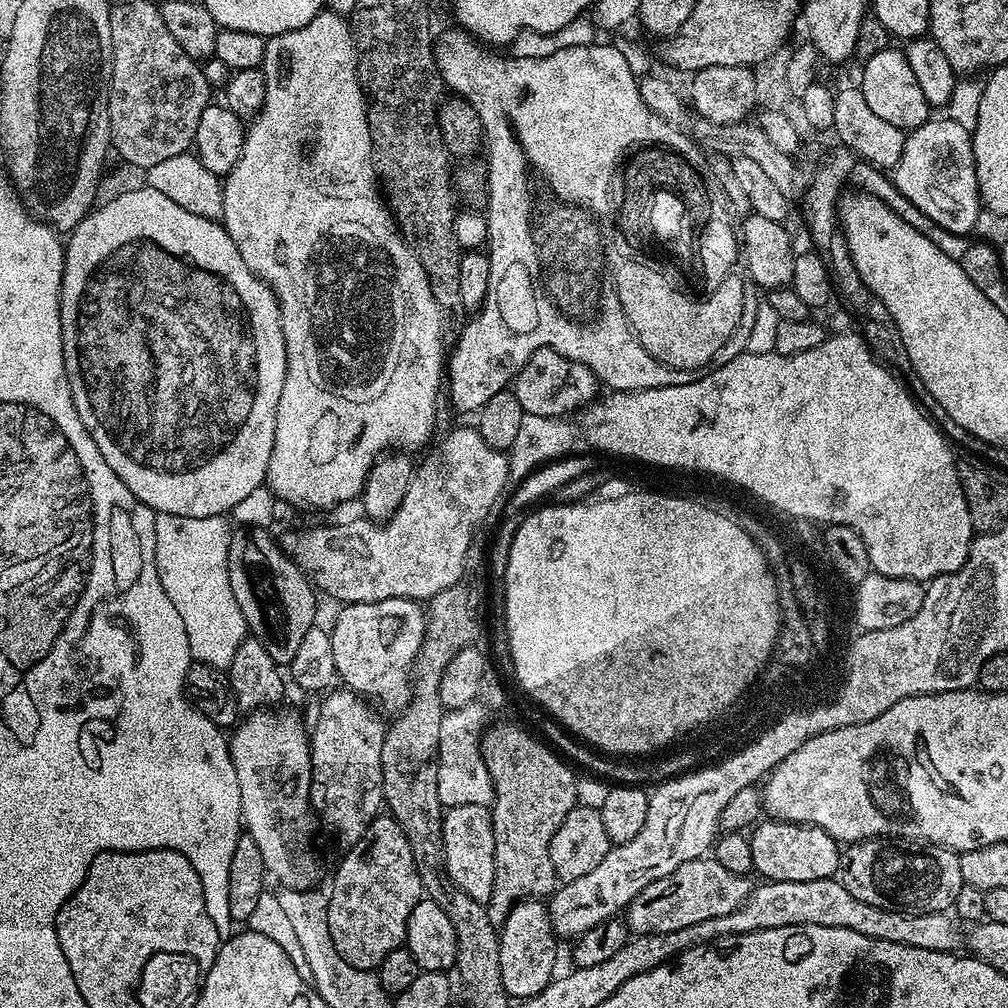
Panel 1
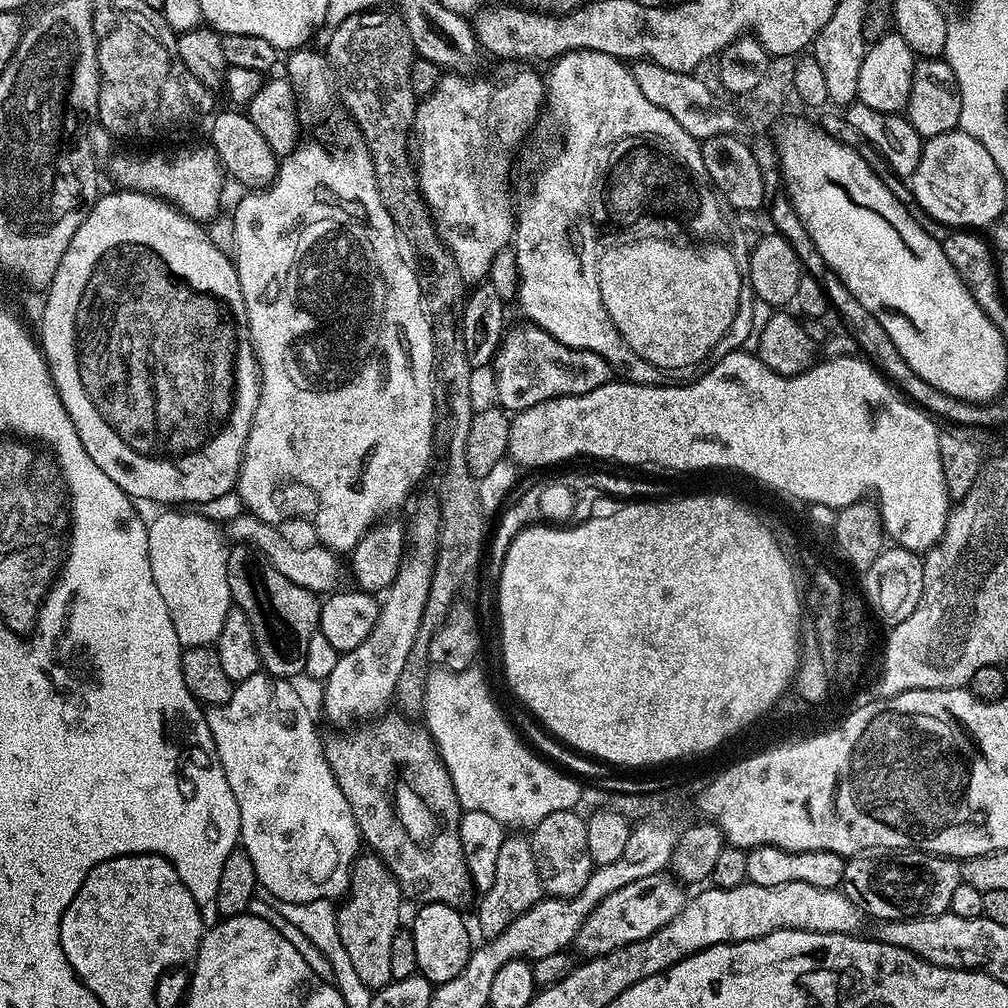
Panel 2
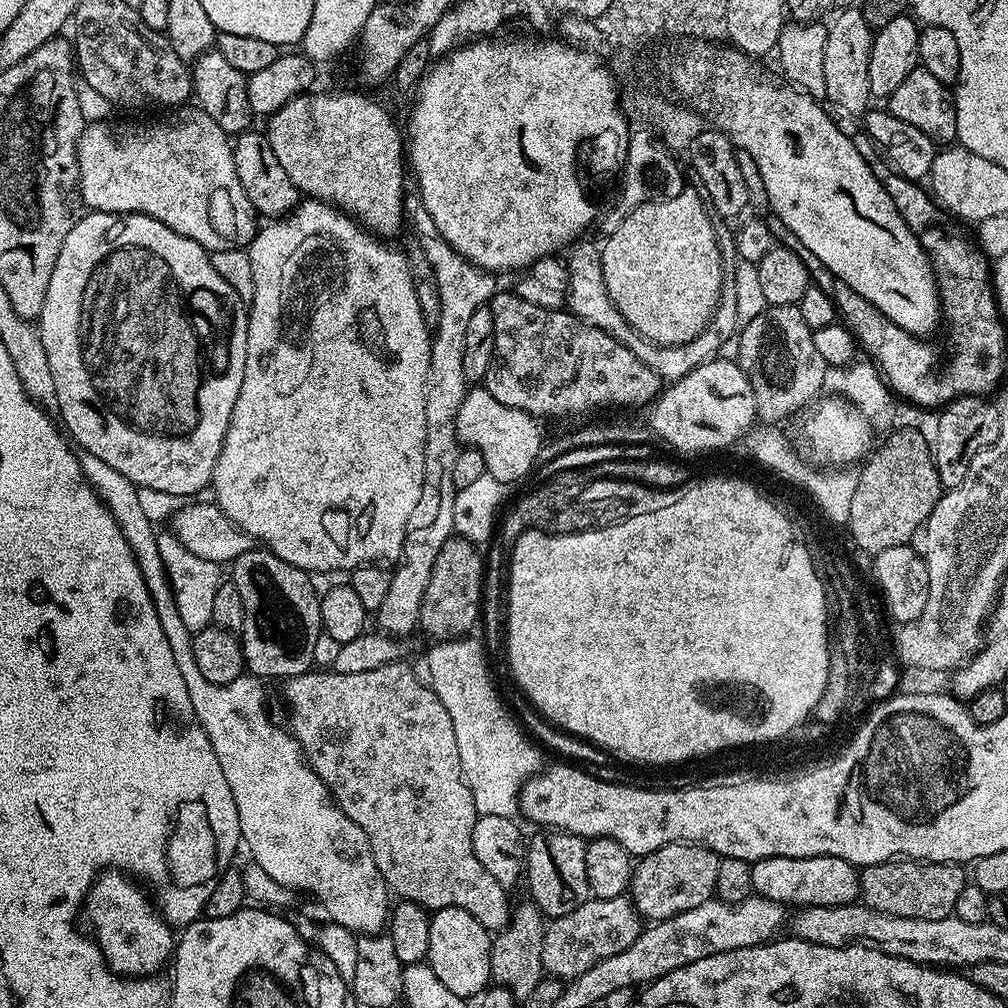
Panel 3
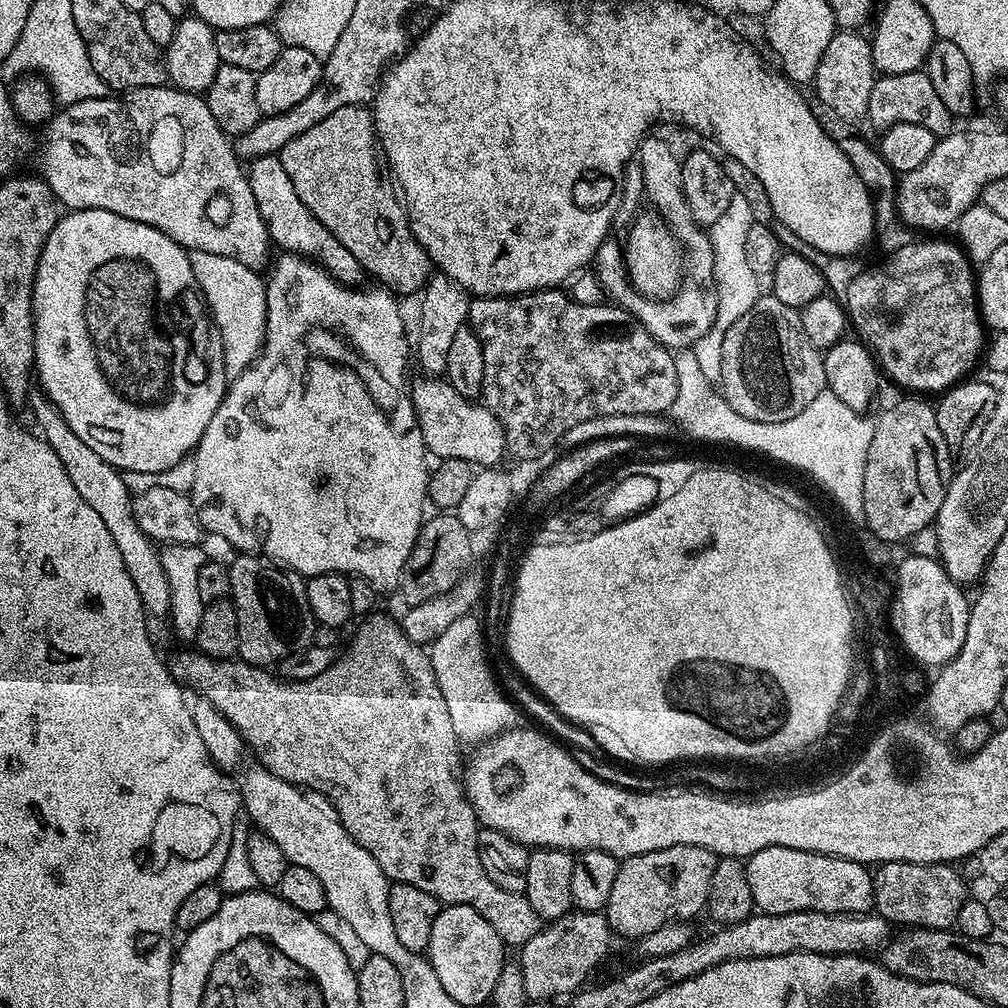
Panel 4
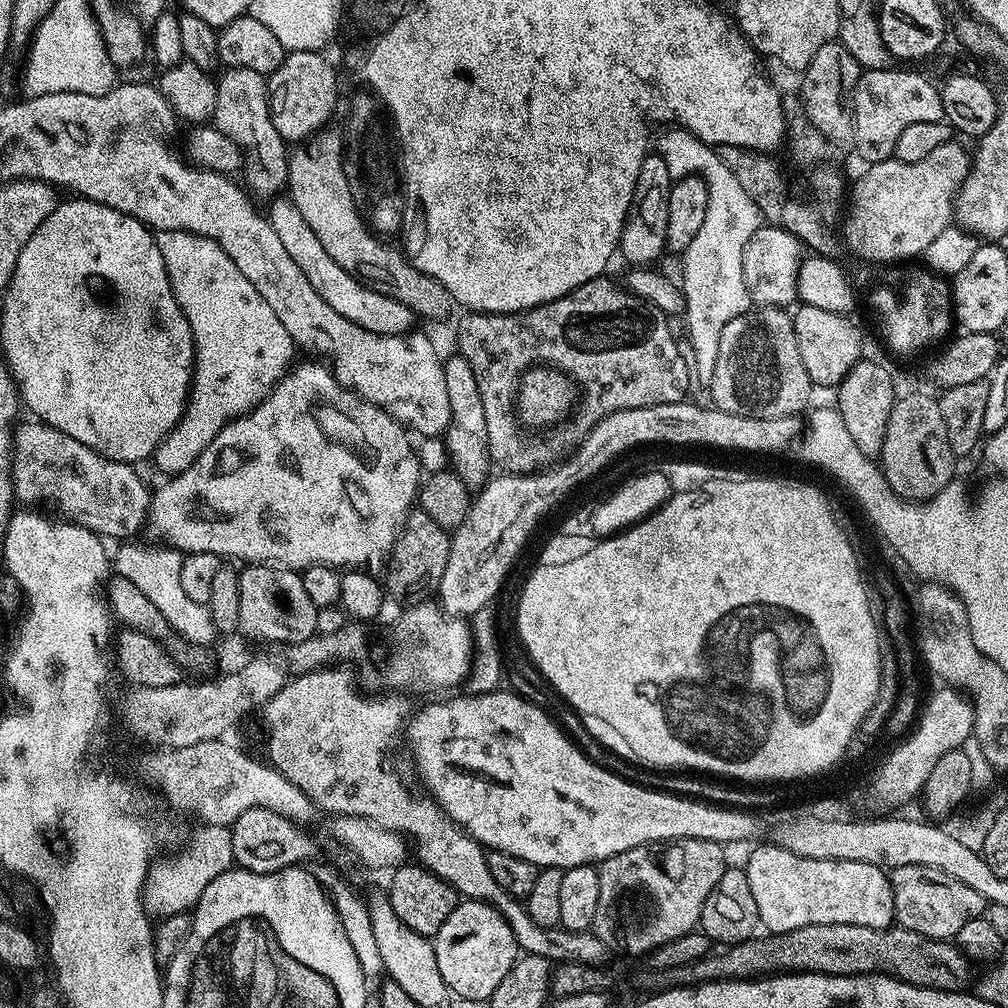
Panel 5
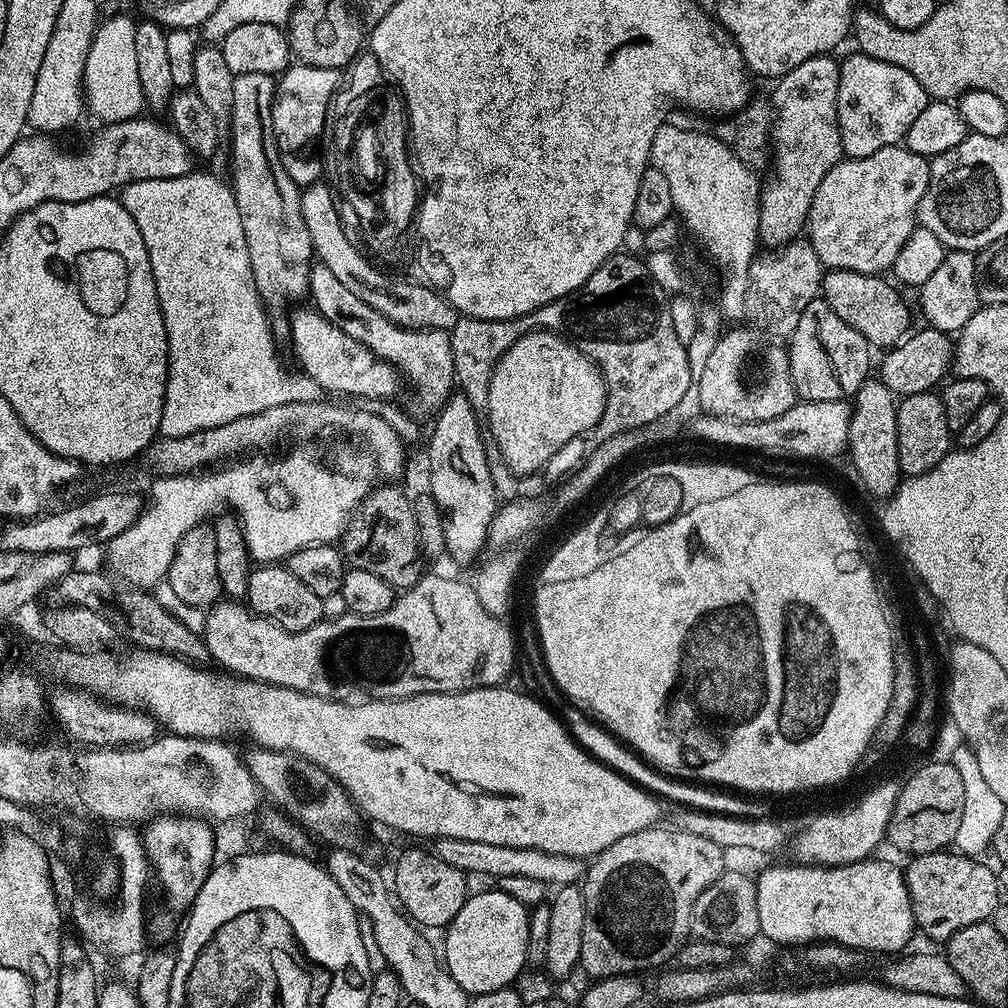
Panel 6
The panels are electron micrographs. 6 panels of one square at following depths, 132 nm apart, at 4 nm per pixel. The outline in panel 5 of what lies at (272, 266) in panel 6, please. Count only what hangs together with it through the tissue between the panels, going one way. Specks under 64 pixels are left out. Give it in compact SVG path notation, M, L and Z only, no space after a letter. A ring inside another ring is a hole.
M230 68L221 73L216 80L217 104L211 117L214 127L222 130L222 134L226 134L226 138L235 142L244 153L242 177L247 191L253 197L275 197L279 193L276 191L279 188L281 191L288 179L290 152L278 130L274 130L274 122L268 113L268 80L262 74L245 68Z

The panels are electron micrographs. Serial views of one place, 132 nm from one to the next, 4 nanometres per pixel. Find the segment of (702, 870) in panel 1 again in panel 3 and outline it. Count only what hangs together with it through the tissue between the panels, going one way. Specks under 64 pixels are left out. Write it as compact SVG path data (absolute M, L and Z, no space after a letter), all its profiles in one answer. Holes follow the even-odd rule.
M627 895L618 898L590 898L585 904L578 906L578 910L547 921L542 938L542 966L547 975L567 982L578 974L586 974L586 970L602 962L602 958L610 958L610 954L619 954L620 951L626 950L626 946L630 946L630 942L638 938L641 930L642 917Z

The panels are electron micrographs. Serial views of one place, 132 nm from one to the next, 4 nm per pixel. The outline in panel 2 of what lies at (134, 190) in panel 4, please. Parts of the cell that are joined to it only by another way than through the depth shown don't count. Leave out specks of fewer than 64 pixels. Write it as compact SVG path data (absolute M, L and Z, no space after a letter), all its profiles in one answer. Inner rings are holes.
M211 146L180 148L173 156L168 152L152 152L149 156L116 154L111 157L110 164L112 176L120 183L117 185L121 189L155 194L191 220L211 222L221 211L220 195L224 192L226 173Z

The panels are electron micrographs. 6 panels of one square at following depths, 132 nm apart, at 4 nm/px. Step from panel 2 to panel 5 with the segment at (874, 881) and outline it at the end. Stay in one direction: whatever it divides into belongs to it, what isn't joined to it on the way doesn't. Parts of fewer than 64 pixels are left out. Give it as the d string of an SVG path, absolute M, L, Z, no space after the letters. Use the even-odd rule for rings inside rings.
M898 866L891 869L890 879L894 890L895 923L906 930L926 938L951 941L966 922L983 917L986 901L982 894L950 878L950 874L942 874L942 870L930 870L930 866Z

